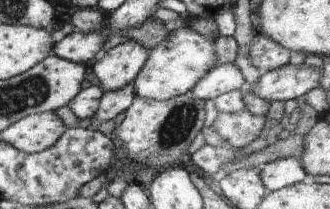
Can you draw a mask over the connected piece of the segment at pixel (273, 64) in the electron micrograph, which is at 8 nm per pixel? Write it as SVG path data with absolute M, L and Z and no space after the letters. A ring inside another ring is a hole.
M259 30L254 31L252 44L249 49L251 62L262 73L281 68L289 63L289 49L275 42L271 37L266 38Z

